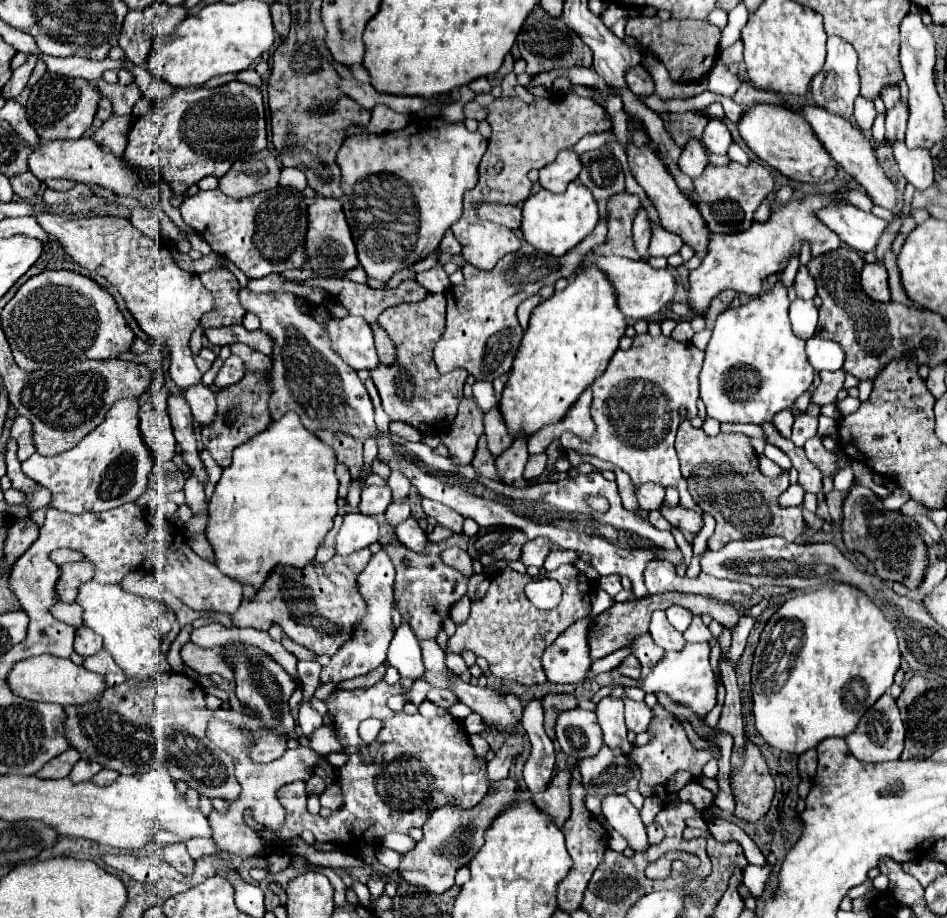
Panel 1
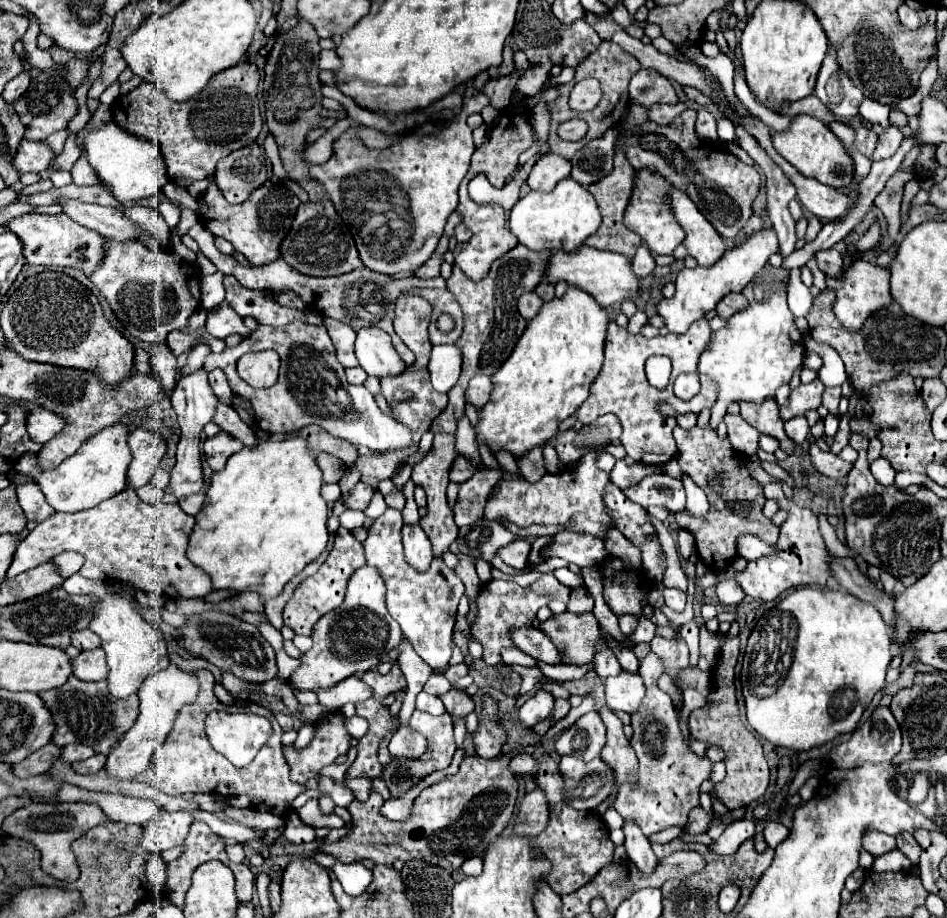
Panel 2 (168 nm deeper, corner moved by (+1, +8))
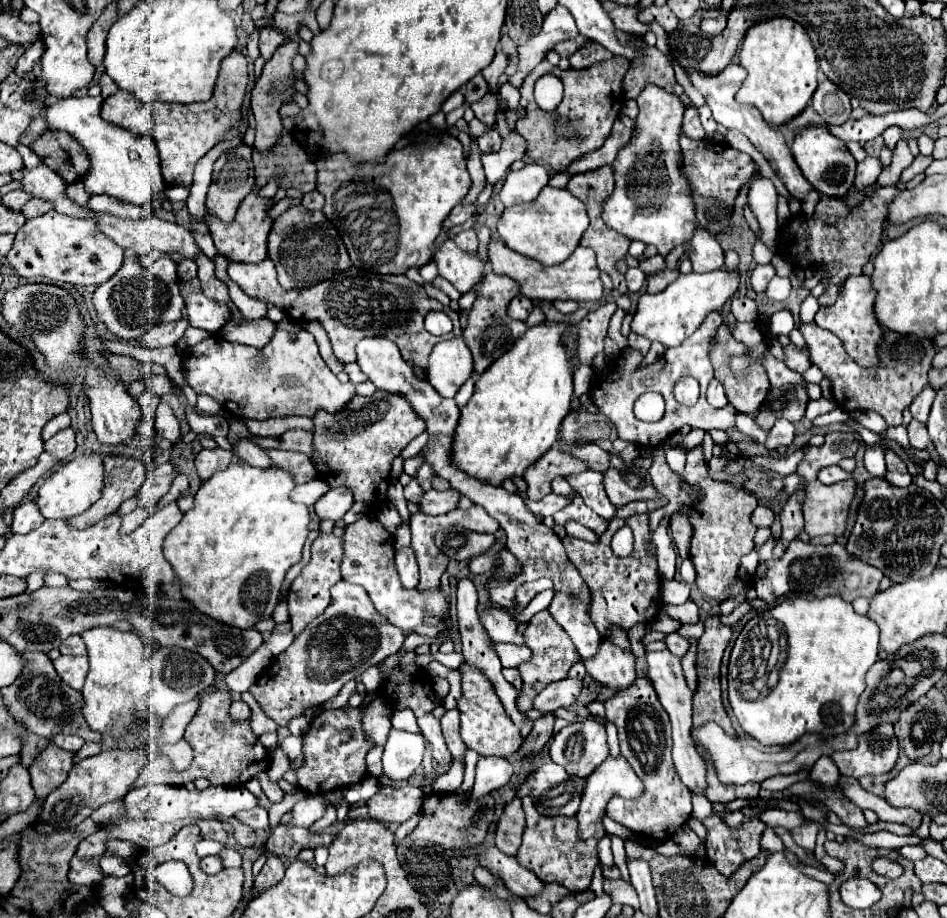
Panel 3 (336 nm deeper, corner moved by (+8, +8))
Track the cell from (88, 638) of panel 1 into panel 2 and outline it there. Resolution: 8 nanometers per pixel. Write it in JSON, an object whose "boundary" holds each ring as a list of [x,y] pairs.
{"boundary":[[[89,629],[75,631],[75,633],[71,635],[71,645],[75,645],[75,647],[77,647],[77,649],[81,649],[81,651],[101,647],[101,645],[99,645],[99,637],[95,637],[95,633],[91,633]]]}

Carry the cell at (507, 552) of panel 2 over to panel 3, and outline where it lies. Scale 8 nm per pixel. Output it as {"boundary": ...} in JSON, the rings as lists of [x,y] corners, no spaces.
{"boundary":[[[484,553],[480,557],[474,557],[468,567],[470,567],[472,573],[478,573],[478,575],[490,573],[496,567],[496,553],[492,553],[492,555],[490,553]]]}

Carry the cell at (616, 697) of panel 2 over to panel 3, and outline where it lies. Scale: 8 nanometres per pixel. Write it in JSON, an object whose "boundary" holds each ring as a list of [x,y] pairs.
{"boundary":[[[602,641],[600,651],[584,665],[588,675],[610,691],[628,689],[628,685],[636,679],[634,655],[612,645],[610,641]]]}

